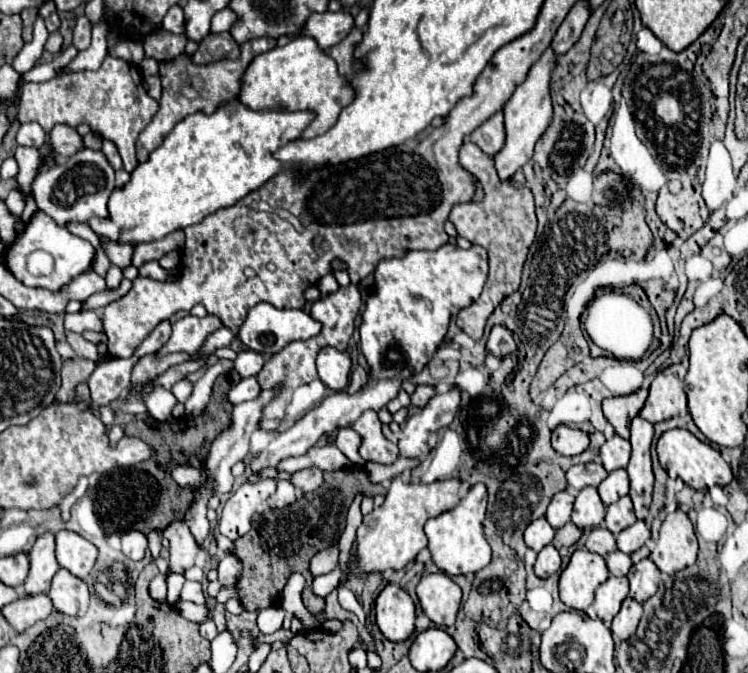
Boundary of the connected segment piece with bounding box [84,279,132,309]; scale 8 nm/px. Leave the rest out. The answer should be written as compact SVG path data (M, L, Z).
M122 279L120 287L116 287L116 289L110 289L110 287L106 287L104 291L98 291L98 293L90 295L90 297L84 301L84 309L98 309L98 307L106 307L108 303L112 303L112 301L120 299L122 295L126 295L126 293L130 291L131 287L131 280Z

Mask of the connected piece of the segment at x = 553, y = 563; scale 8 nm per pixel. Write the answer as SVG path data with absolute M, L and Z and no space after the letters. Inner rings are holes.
M546 545L540 553L538 553L538 559L534 563L534 573L538 577L548 577L552 573L556 573L560 569L560 553L554 545Z

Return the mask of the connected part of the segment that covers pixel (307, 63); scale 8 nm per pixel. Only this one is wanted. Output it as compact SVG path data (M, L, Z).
M298 35L284 47L274 47L262 55L256 55L246 75L242 75L242 91L238 95L240 103L246 103L252 111L268 111L270 107L282 107L282 111L314 111L314 121L306 127L300 139L312 139L326 133L338 119L342 107L346 107L354 97L336 71L334 59L330 59L312 37Z

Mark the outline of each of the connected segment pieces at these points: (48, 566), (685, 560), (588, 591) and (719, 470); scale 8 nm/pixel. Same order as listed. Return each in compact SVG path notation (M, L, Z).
M42 533L34 547L28 553L30 557L30 571L24 581L24 593L34 595L34 593L48 593L50 591L50 581L54 573L60 569L58 559L54 555L54 533Z
M676 509L670 513L662 527L660 537L656 541L656 549L650 553L650 559L662 573L676 573L696 561L698 541L694 535L694 527L690 517Z
M588 549L574 551L560 575L560 599L572 609L584 611L594 601L594 591L608 579L606 561Z
M670 429L670 431L666 431L658 439L656 451L658 451L658 459L660 459L662 467L668 471L668 475L670 477L680 477L692 489L708 489L712 485L722 485L724 487L732 481L732 469L722 459L720 451L716 451L708 443L702 443L688 429Z

